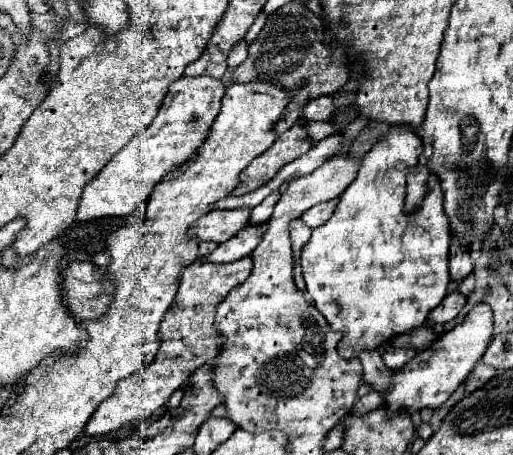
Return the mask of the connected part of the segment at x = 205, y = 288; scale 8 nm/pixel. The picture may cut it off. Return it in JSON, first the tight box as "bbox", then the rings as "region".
{"bbox":[84,257,252,435],"region":[[[250,257],[224,264],[202,263],[198,259],[196,263],[188,265],[188,269],[180,273],[176,303],[174,307],[168,309],[166,321],[160,327],[158,333],[160,349],[156,359],[144,371],[138,371],[116,385],[112,397],[108,397],[90,417],[88,425],[84,427],[84,435],[106,435],[110,431],[120,429],[126,423],[146,420],[158,407],[162,407],[168,401],[168,397],[200,365],[210,363],[216,357],[216,351],[220,347],[220,339],[216,337],[216,329],[212,327],[216,305],[228,295],[230,289],[244,283],[250,277],[250,273],[252,273]]]}

